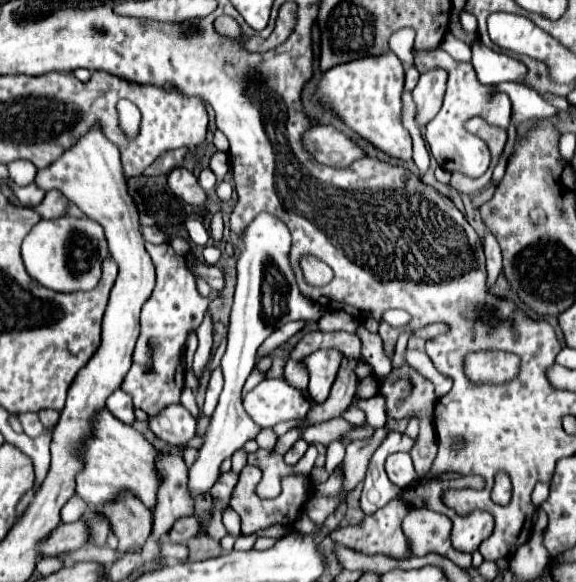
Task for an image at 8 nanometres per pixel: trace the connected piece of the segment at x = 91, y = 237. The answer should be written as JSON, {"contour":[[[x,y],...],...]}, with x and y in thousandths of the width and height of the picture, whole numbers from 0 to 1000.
{"contour":[[[156,375],[69,378],[38,416],[38,450],[49,474],[97,502],[160,498],[174,481],[174,454],[191,436],[181,395]]]}

